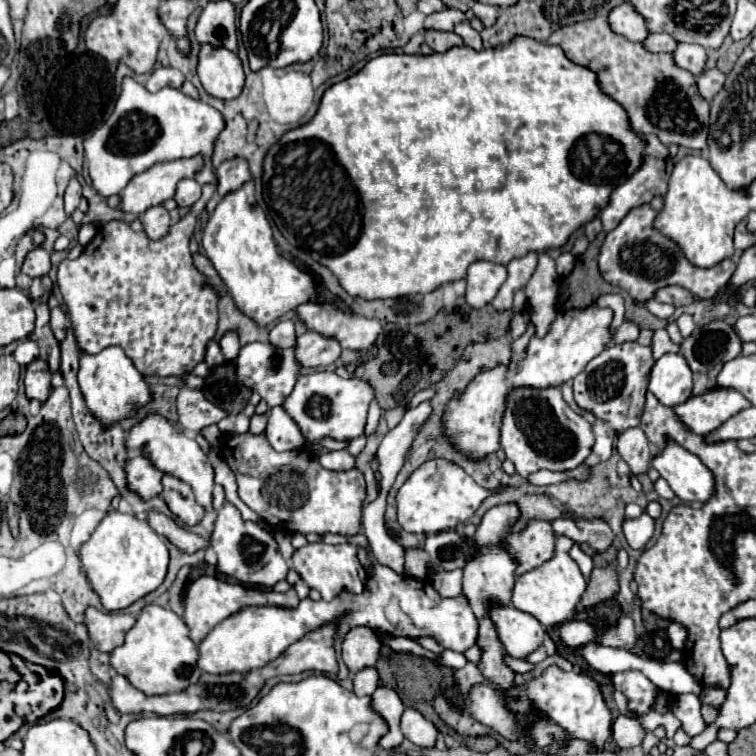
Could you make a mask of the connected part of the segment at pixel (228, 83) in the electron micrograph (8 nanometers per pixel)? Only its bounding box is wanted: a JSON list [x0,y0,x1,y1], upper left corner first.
[198,45,244,99]

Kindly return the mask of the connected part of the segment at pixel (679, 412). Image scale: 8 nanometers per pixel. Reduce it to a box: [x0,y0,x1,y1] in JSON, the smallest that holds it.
[674,389,750,435]

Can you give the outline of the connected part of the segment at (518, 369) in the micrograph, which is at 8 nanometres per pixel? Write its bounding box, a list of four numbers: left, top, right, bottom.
[442,305,612,461]

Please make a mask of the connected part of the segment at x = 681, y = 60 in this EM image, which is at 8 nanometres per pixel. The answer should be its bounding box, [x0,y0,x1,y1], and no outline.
[674,43,706,75]

